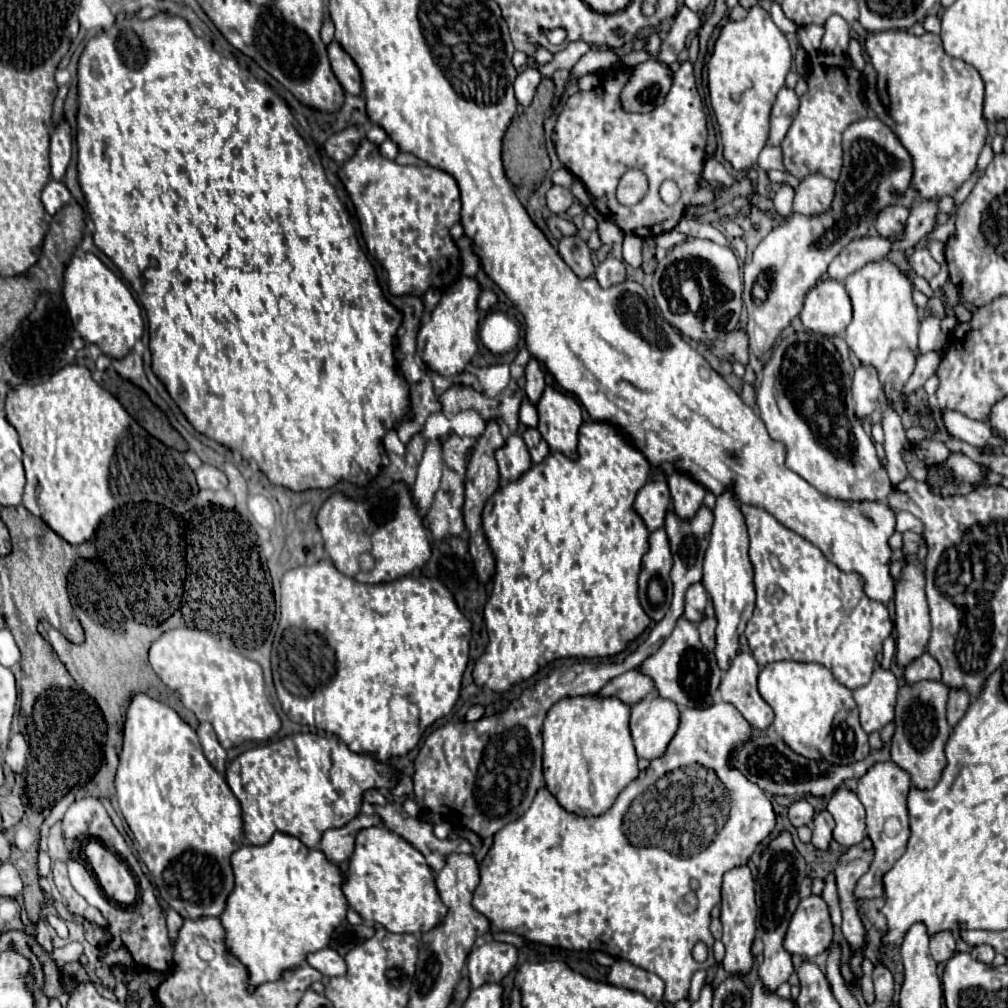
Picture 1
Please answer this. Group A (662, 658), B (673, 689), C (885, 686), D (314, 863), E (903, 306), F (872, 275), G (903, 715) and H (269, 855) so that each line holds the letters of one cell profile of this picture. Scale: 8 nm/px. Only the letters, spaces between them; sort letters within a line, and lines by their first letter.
A B
C
D H
E F
G

